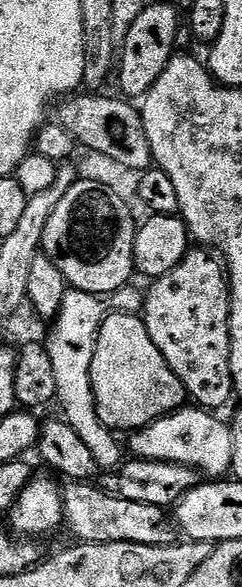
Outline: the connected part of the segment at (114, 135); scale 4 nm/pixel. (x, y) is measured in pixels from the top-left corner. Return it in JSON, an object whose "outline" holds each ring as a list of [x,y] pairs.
{"outline":[[[82,92],[77,97],[67,97],[58,110],[57,125],[73,134],[75,143],[82,145],[83,142],[88,149],[111,158],[116,165],[123,166],[126,170],[145,172],[151,169],[154,157],[148,144],[148,136],[144,132],[139,107],[133,101],[123,100],[121,97],[98,97],[102,96],[94,92]]]}

